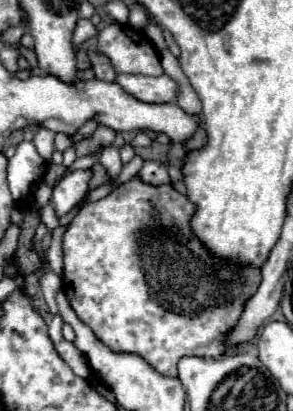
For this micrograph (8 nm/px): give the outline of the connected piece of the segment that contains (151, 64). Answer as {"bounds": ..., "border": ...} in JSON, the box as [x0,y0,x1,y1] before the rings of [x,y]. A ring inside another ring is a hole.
{"bounds":[98,23,162,75],"border":[[[110,23],[98,33],[98,53],[106,55],[117,74],[162,75],[156,49],[144,31],[130,25]]]}

